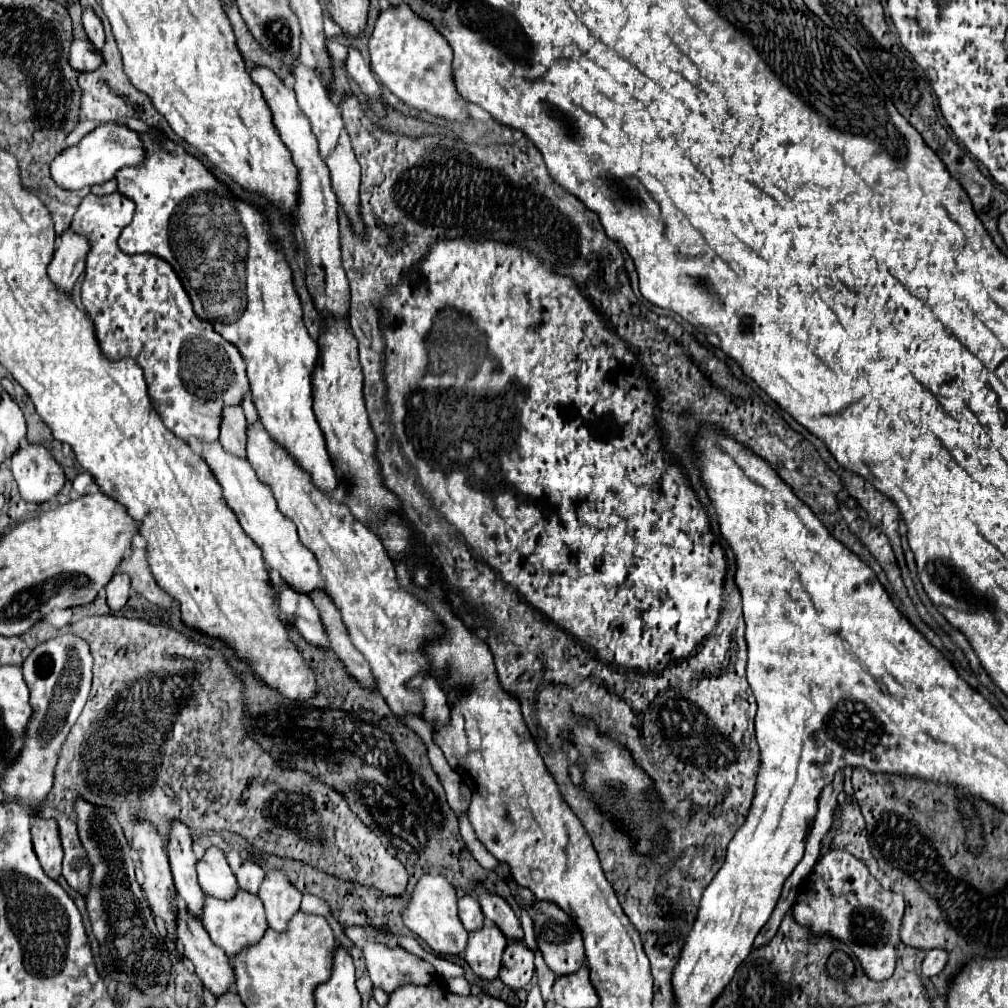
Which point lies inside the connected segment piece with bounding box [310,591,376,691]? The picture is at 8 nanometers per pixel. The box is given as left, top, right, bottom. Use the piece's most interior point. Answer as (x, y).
(336, 630)

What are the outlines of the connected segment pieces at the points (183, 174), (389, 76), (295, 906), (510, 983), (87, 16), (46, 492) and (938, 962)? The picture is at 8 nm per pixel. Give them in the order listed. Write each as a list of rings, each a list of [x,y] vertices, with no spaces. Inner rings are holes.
[[[140,133],[140,139],[142,147],[146,147],[146,161],[138,167],[122,167],[122,171],[114,175],[118,181],[118,193],[136,205],[132,223],[118,239],[120,249],[130,255],[152,253],[172,265],[194,305],[194,313],[212,323],[214,331],[234,343],[240,355],[244,355],[252,401],[266,431],[276,439],[276,443],[286,447],[292,457],[296,457],[298,465],[310,473],[316,487],[326,493],[334,491],[338,485],[336,471],[326,451],[324,433],[312,411],[310,373],[316,367],[318,343],[308,335],[302,323],[300,297],[294,289],[292,271],[284,259],[282,245],[270,235],[270,225],[264,215],[252,203],[234,197],[230,189],[184,147],[176,145],[168,137],[164,141],[156,141],[154,133]],[[240,305],[244,305],[242,313],[230,323],[230,311],[240,311]]]
[[[408,5],[388,7],[380,13],[374,31],[368,39],[370,69],[382,85],[386,85],[406,105],[420,111],[430,111],[448,119],[468,119],[468,101],[456,91],[450,63],[452,49],[446,39],[424,19],[418,19]]]
[[[270,871],[266,873],[260,891],[258,891],[260,901],[264,903],[266,909],[266,919],[270,929],[282,933],[288,927],[288,921],[292,915],[300,909],[302,895],[292,887],[284,871]]]
[[[522,941],[510,943],[502,957],[500,967],[502,983],[512,991],[520,991],[530,983],[532,975],[534,975],[534,953]]]
[[[92,9],[84,11],[82,25],[84,25],[86,35],[88,35],[90,43],[94,45],[94,49],[102,51],[102,47],[104,47],[104,29],[102,29],[102,21],[98,19],[98,15]]]
[[[22,443],[22,447],[10,457],[10,469],[28,503],[42,505],[58,495],[66,481],[62,467],[40,443]]]
[[[932,949],[926,953],[922,961],[922,977],[934,977],[938,975],[948,963],[948,955],[942,949]]]

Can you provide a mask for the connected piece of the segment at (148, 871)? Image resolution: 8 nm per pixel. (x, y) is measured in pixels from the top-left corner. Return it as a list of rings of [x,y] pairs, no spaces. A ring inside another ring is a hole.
[[[140,821],[140,823],[134,827],[132,847],[138,851],[140,863],[142,863],[142,871],[144,871],[144,875],[146,875],[144,891],[146,891],[146,895],[148,895],[148,899],[150,899],[152,915],[156,915],[156,917],[160,917],[160,919],[164,921],[164,925],[166,925],[166,939],[176,941],[176,919],[178,919],[180,899],[178,899],[176,889],[174,889],[174,881],[172,881],[172,873],[170,873],[170,865],[168,865],[168,855],[166,855],[164,843],[162,843],[160,835],[156,833],[156,829],[154,829],[150,823]]]

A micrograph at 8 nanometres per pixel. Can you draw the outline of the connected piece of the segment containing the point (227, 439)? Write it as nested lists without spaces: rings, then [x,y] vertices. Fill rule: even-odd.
[[[226,407],[226,411],[222,411],[220,443],[228,453],[246,457],[246,417],[242,407]]]

